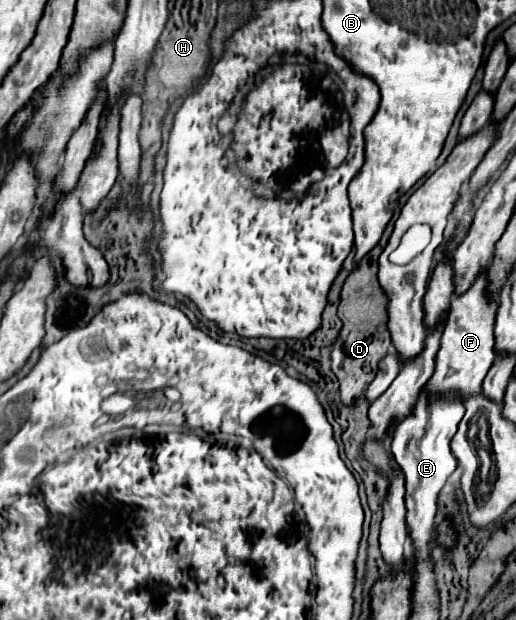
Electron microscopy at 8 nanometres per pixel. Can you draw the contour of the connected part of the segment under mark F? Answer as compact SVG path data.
M490 267L482 269L482 277L470 285L470 289L462 297L454 297L454 305L450 305L450 313L446 319L446 329L442 333L440 351L436 355L436 369L426 389L430 393L446 393L460 391L462 397L470 393L478 393L482 387L482 379L486 377L490 365L494 363L494 313L498 313L498 301L490 301L490 293L486 293L486 273Z

